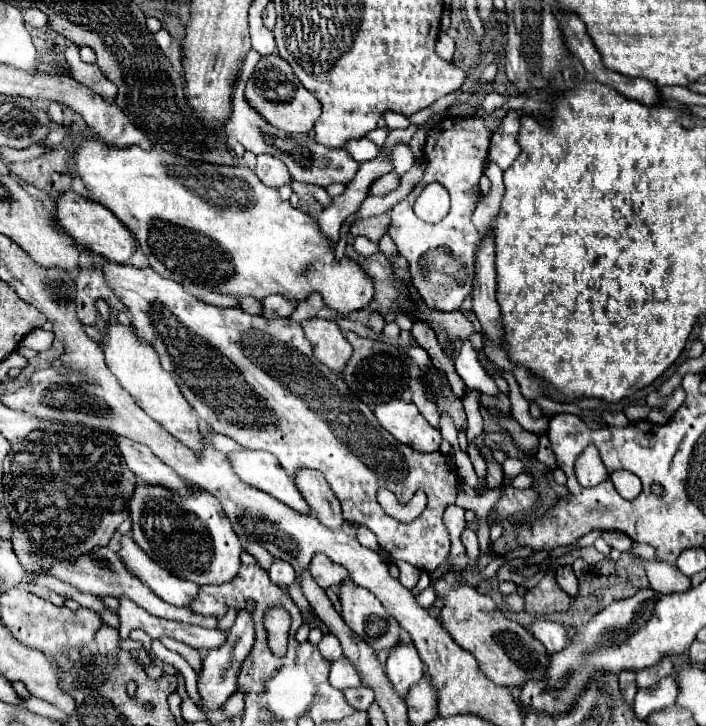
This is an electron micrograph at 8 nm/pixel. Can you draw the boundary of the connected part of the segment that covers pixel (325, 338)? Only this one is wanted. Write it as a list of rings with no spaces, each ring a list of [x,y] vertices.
[[[319,317],[303,321],[301,327],[313,345],[313,355],[331,371],[341,373],[343,365],[351,359],[351,343],[345,339],[341,329],[333,321]]]

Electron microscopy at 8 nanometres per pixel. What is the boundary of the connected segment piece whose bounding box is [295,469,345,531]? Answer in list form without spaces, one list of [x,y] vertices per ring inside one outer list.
[[[303,469],[297,473],[297,487],[303,495],[303,499],[309,503],[311,513],[329,529],[341,529],[345,519],[341,513],[339,499],[335,493],[331,493],[331,487],[327,485],[323,473]]]

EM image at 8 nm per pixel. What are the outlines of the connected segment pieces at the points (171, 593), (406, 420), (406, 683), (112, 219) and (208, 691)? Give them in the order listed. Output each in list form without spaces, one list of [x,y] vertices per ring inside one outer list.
[[[127,535],[121,537],[119,557],[133,571],[133,575],[137,575],[145,585],[149,585],[149,589],[165,603],[171,603],[175,607],[189,607],[199,593],[199,585],[171,575],[167,569],[147,557],[143,549],[139,549],[139,545],[135,545],[135,541]]]
[[[401,399],[379,403],[375,405],[375,417],[399,443],[417,451],[437,451],[441,445],[441,433],[425,421],[415,403]]]
[[[399,643],[397,647],[391,649],[391,653],[387,657],[385,673],[387,673],[389,681],[393,683],[393,689],[401,697],[407,697],[411,685],[419,683],[425,675],[417,649],[413,645],[403,645],[403,643]]]
[[[67,191],[57,197],[57,219],[59,219],[59,225],[63,225],[63,229],[71,237],[75,237],[75,243],[79,247],[85,245],[91,251],[107,257],[113,263],[127,263],[137,249],[137,239],[131,233],[131,229],[127,229],[127,225],[123,225],[123,221],[119,221],[105,205],[85,199],[83,195],[79,195],[75,191]]]
[[[249,599],[245,609],[237,615],[235,625],[229,631],[229,637],[225,641],[223,647],[219,649],[211,649],[205,653],[203,657],[203,669],[199,673],[199,695],[201,695],[201,709],[217,709],[221,707],[229,695],[237,689],[237,677],[239,677],[239,669],[245,661],[245,657],[251,653],[253,643],[255,643],[255,623],[253,623],[253,609],[255,609],[255,601]]]

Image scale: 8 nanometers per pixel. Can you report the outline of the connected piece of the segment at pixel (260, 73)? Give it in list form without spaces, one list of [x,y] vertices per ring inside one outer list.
[[[267,55],[259,59],[255,73],[247,81],[245,97],[251,103],[251,107],[255,107],[271,125],[293,135],[309,133],[321,113],[319,99],[297,81],[291,65],[283,61],[279,55]]]

